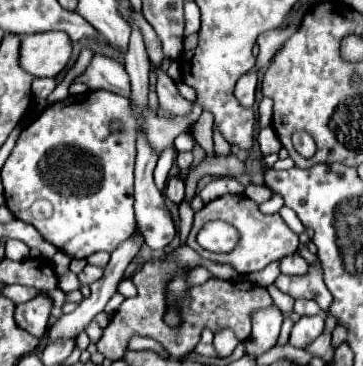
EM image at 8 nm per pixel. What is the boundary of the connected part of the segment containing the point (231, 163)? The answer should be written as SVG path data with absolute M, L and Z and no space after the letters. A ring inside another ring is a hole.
M233 154L205 156L203 162L199 166L195 166L195 168L191 168L187 178L185 178L185 200L187 202L191 202L195 198L197 182L207 174L209 176L233 176L239 182L243 182L245 186L249 184L249 178L245 174L245 164L237 156L233 156Z

